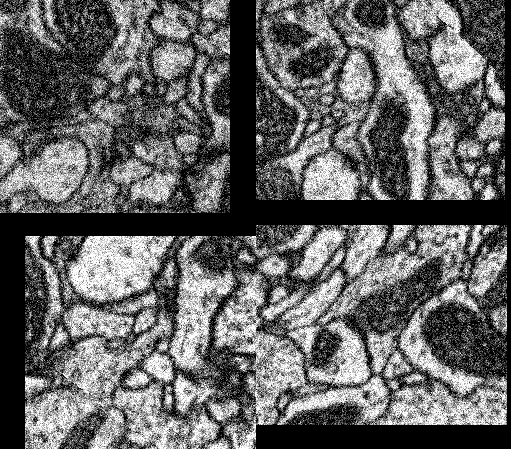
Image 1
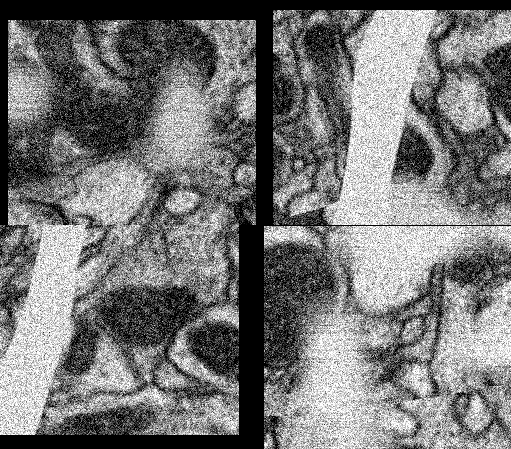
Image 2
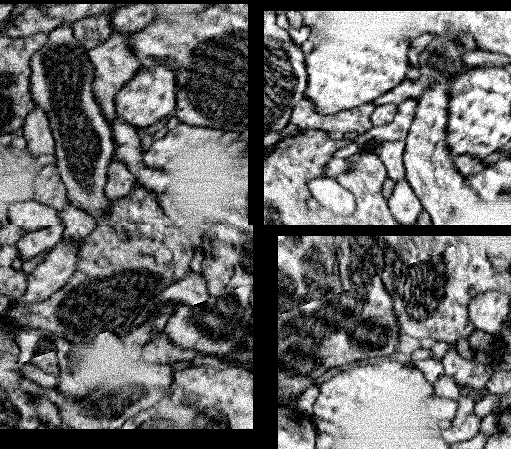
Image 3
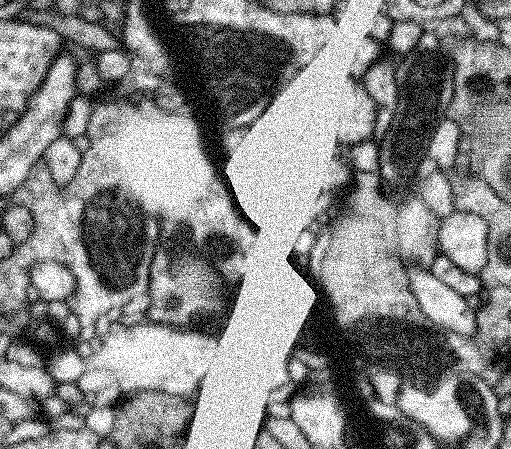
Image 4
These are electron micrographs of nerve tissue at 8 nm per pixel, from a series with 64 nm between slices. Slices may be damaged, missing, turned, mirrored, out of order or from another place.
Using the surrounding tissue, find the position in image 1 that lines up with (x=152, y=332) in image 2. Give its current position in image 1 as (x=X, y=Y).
(x=390, y=323)

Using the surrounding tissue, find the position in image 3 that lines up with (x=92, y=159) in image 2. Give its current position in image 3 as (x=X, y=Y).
(x=352, y=364)

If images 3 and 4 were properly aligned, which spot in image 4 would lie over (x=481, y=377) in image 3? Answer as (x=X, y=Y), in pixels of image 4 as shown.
(x=54, y=354)

